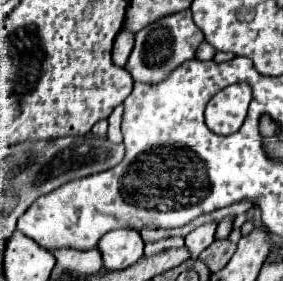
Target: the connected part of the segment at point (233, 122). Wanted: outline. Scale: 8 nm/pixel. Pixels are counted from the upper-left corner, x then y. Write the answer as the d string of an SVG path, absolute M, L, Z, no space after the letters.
M236 83L226 87L207 104L207 128L221 136L235 134L243 126L251 100L252 88L248 83Z

